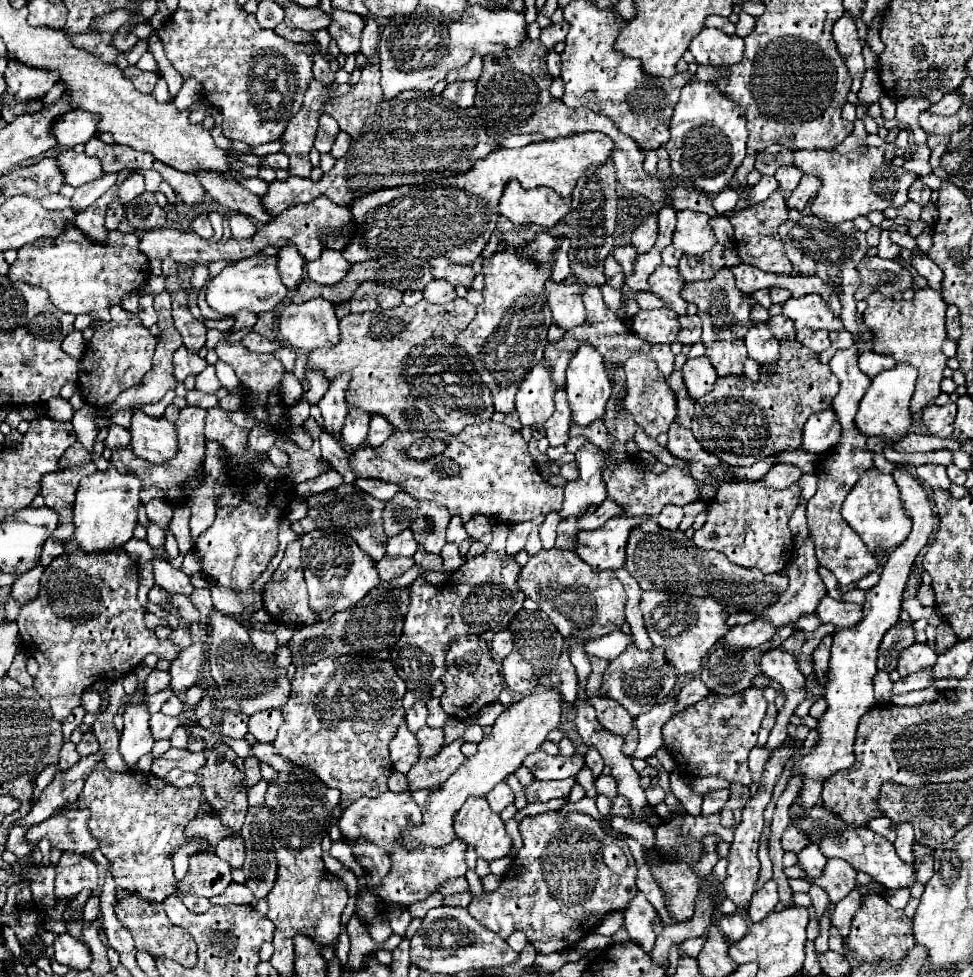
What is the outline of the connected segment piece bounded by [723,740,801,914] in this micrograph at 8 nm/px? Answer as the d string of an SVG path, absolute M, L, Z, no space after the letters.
M795 740L795 744L791 748L785 748L785 746L779 746L777 752L769 758L767 762L767 768L763 772L763 778L759 782L759 790L757 794L747 802L747 806L743 808L743 822L735 828L735 838L731 842L731 850L729 850L729 866L727 866L727 878L723 882L723 888L725 888L725 894L727 898L731 898L737 906L737 910L741 914L747 912L749 904L751 904L751 896L755 892L755 884L757 884L757 876L759 876L759 860L757 860L757 846L759 846L759 838L761 838L761 832L763 832L763 810L765 806L769 804L771 800L771 794L773 794L773 786L785 766L785 762L793 756L793 752L801 746L801 742Z

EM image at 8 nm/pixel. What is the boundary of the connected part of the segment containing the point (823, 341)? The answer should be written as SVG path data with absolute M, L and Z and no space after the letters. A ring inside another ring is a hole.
M803 328L803 330L797 332L797 340L817 354L821 354L823 350L829 348L829 332L823 332L823 330Z

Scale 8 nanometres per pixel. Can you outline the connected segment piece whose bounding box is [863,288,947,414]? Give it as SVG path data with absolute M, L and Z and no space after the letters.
M923 288L915 292L913 300L891 300L879 294L867 296L867 310L863 312L863 322L871 330L871 350L877 354L885 354L895 358L895 362L907 362L917 368L917 384L915 394L909 402L909 410L913 414L931 406L935 398L941 394L939 382L943 380L945 354L941 352L945 332L945 310L947 304L933 288Z

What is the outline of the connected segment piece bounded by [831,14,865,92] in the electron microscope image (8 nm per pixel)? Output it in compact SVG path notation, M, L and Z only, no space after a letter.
M843 14L839 22L835 22L833 30L833 40L837 44L837 50L853 78L851 92L857 92L861 88L861 80L865 74L865 64L863 64L863 54L861 54L861 42L857 38L857 28L855 20L849 14Z

